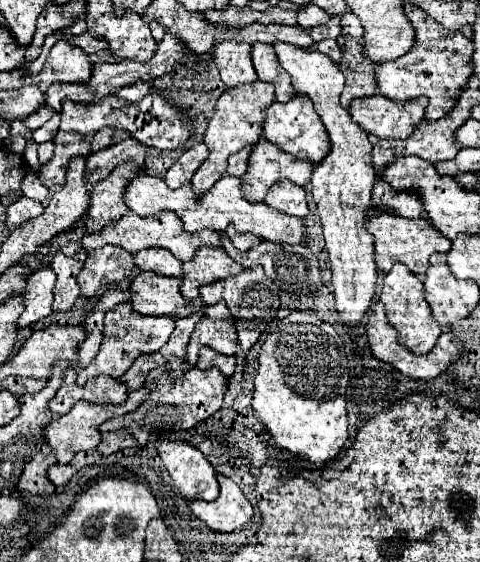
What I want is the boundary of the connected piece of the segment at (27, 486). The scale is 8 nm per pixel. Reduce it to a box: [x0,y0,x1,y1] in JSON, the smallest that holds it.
[19,446,57,494]

